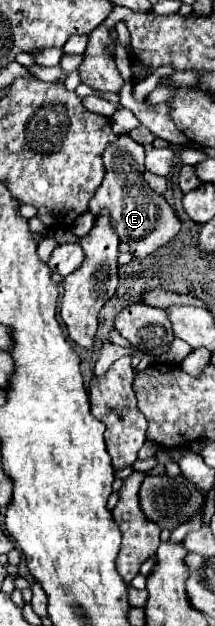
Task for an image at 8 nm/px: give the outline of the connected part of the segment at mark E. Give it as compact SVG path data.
M118 136L106 150L106 178L90 200L90 212L100 214L102 208L108 208L112 230L118 234L120 242L130 246L130 254L136 258L148 258L162 246L166 246L178 232L180 220L174 214L172 206L164 200L164 196L152 192L142 174L144 174L144 148L136 144L130 136Z

